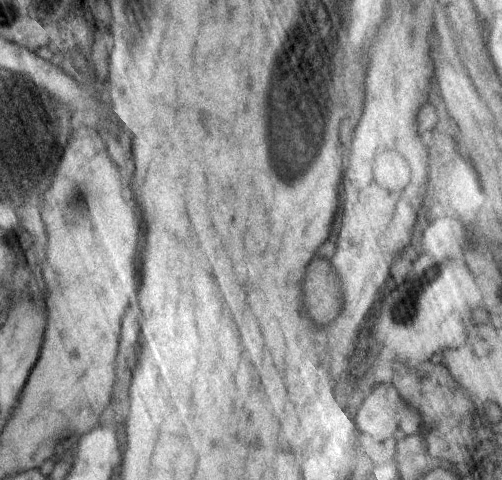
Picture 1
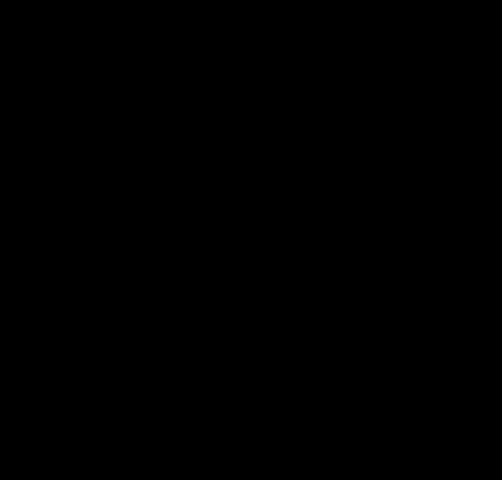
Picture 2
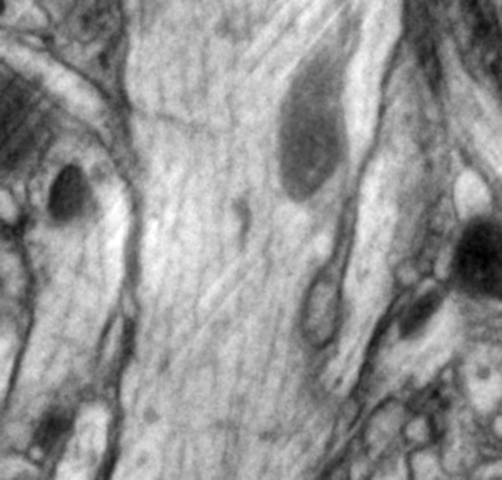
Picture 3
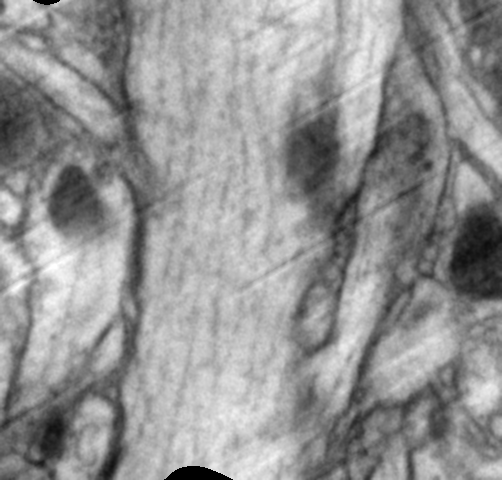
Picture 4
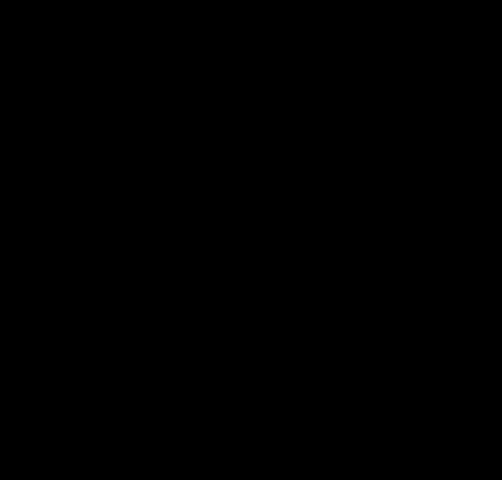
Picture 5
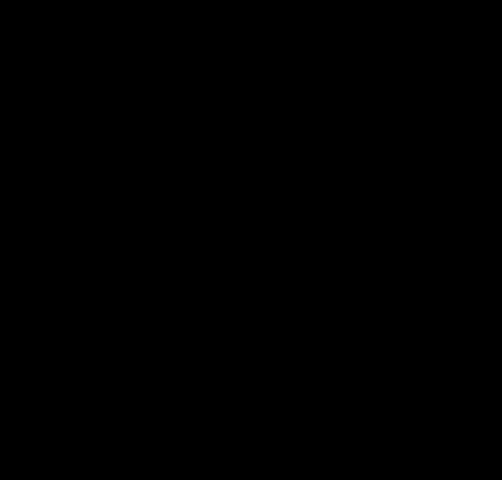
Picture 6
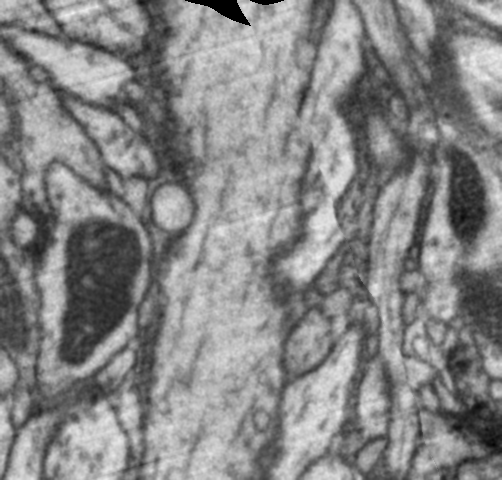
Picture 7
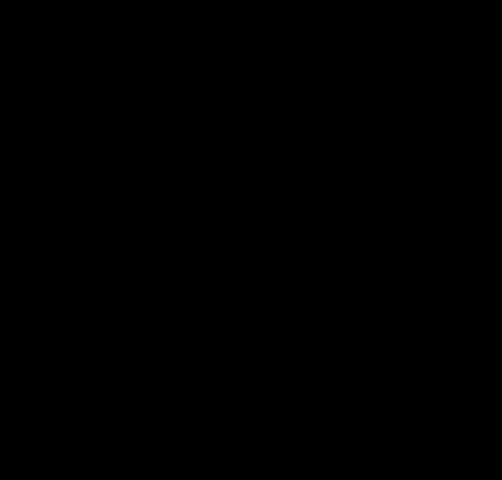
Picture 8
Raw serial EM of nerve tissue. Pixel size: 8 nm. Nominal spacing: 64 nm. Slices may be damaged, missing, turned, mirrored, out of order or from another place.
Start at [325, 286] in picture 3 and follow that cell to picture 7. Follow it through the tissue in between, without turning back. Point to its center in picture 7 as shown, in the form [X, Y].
[310, 345]

